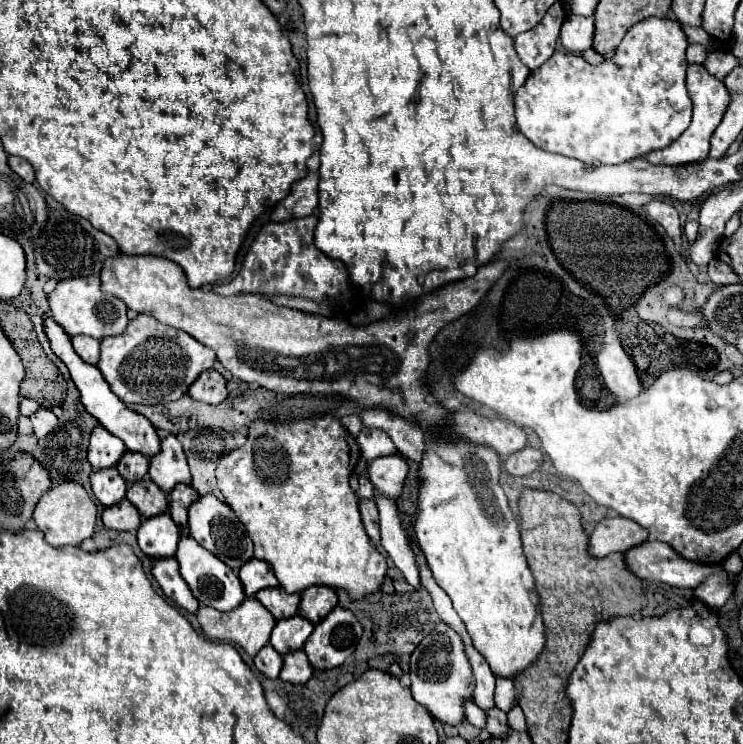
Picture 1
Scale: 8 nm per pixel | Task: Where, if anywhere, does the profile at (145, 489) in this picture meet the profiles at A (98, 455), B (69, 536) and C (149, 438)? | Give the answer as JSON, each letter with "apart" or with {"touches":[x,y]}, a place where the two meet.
{"A":"apart","B":"apart","C":"apart"}

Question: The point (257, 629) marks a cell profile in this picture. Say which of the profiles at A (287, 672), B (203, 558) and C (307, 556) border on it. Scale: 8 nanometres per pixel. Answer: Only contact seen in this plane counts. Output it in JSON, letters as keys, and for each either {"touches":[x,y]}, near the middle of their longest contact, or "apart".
{"A":"apart","B":{"touches":[223,611]},"C":"apart"}

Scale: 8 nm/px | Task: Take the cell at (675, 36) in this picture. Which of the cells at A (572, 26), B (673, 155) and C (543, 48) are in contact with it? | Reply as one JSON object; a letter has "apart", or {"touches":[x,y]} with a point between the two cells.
{"A":{"touches":[573,53]},"B":{"touches":[691,115]},"C":{"touches":[545,62]}}

